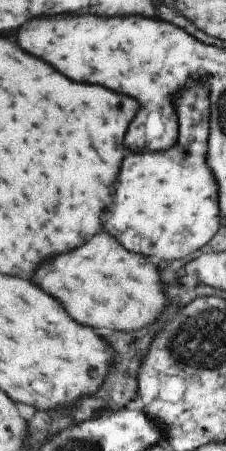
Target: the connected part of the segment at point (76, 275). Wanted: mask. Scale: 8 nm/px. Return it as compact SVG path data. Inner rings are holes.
M101 233L87 241L77 251L69 251L69 255L59 255L49 263L43 263L37 269L37 285L43 287L45 293L53 295L67 311L77 319L77 323L93 325L93 329L115 329L115 331L135 331L147 327L157 321L157 317L167 307L169 299L163 291L163 283L157 283L157 267L147 257L139 253L125 251L125 247L111 235Z

